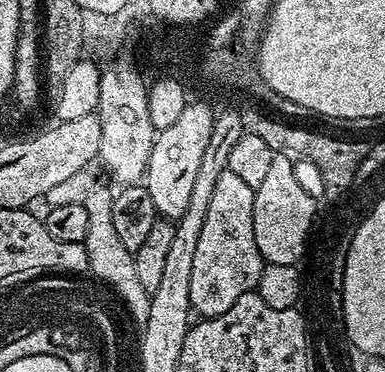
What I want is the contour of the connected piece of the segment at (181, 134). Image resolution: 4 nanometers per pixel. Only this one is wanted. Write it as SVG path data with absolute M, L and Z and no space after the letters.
M188 101L178 121L169 128L160 129L153 138L152 156L142 183L154 200L157 216L175 221L182 217L182 213L186 213L186 205L190 205L190 193L194 193L194 180L198 177L198 169L202 166L206 145L210 145L215 124L216 115L210 104Z

